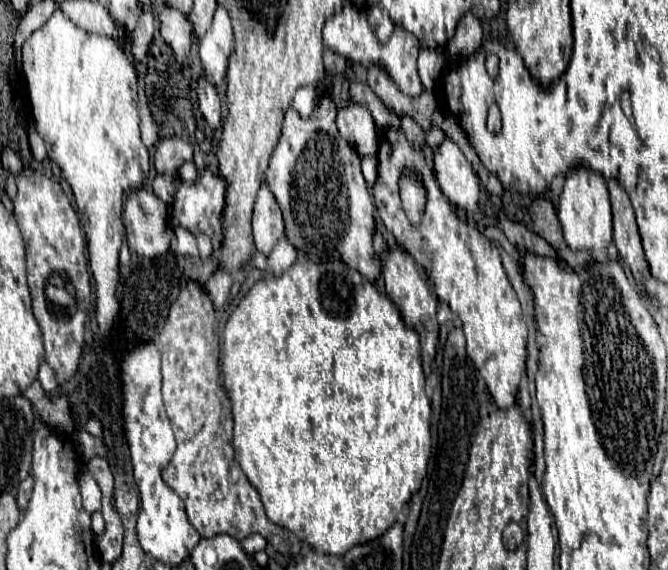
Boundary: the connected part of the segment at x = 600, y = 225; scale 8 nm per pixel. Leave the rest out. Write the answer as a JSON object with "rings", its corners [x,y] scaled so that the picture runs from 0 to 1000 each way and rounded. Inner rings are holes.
{"rings":[[[865,293],[856,307],[850,307],[838,342],[835,384],[844,405],[844,419],[856,440],[907,440],[916,426],[916,374],[904,311],[874,293]]]}

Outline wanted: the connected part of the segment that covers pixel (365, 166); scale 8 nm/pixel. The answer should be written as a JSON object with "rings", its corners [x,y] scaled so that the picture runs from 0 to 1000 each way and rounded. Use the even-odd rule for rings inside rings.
{"rings":[[[548,275],[548,279],[542,279],[542,304],[545,304],[545,314],[548,314],[548,321],[551,321],[554,328],[557,328],[560,318],[563,318],[563,293],[566,293],[563,275]]]}

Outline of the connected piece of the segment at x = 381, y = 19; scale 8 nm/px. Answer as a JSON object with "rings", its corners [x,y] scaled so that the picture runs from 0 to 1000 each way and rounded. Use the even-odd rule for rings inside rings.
{"rings":[[[557,12],[551,19],[551,37],[563,58],[563,65],[569,68],[569,75],[578,75],[581,65],[587,61],[587,33],[584,26],[578,26],[578,19],[572,19],[572,12]]]}

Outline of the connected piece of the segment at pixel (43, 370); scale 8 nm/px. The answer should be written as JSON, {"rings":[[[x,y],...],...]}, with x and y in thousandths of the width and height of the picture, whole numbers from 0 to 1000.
{"rings":[[[63,637],[63,640],[60,640],[57,668],[63,672],[63,682],[66,682],[69,689],[78,689],[81,682],[87,682],[87,668],[84,668],[84,658],[81,658],[81,651],[75,647],[75,640],[72,640],[72,637]]]}

